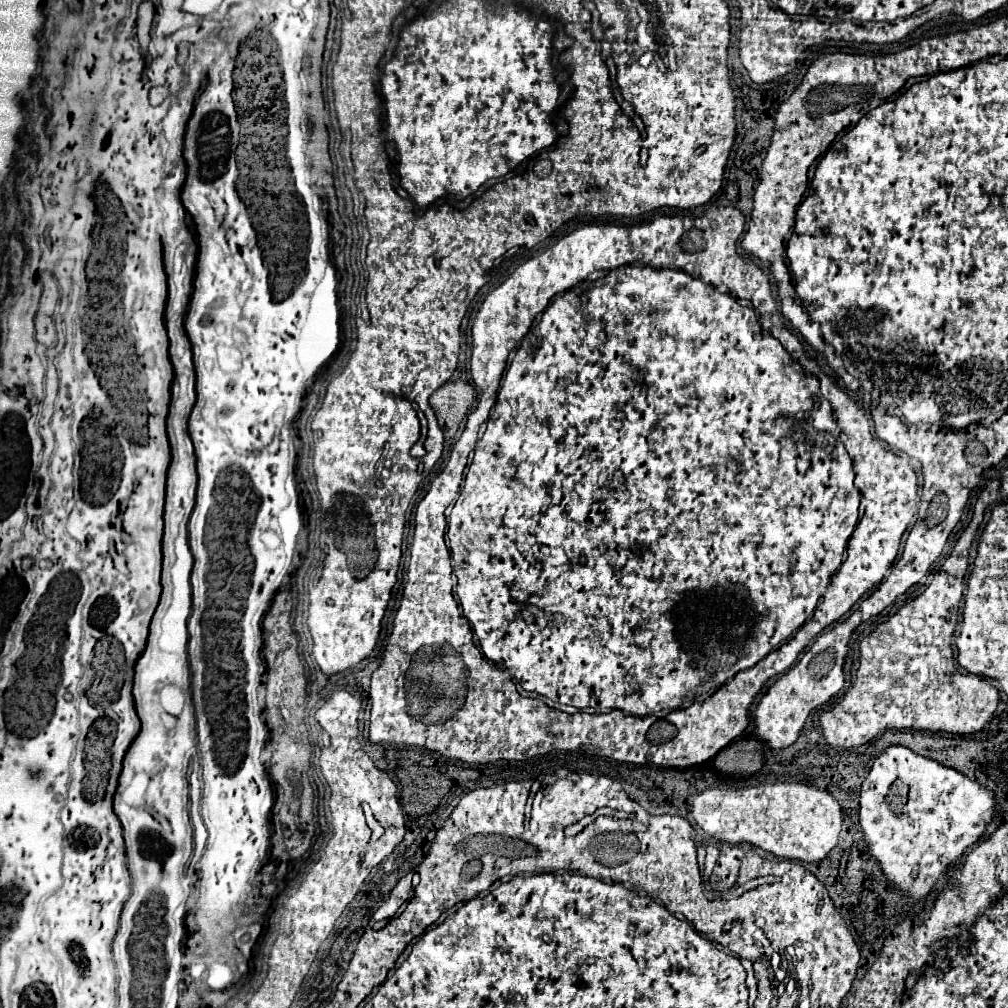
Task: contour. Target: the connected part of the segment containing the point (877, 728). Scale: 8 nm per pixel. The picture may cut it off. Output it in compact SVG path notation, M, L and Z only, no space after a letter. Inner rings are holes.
M1000 479L986 483L974 506L972 519L927 590L905 604L889 622L877 626L863 638L861 664L853 686L833 710L821 712L819 716L825 740L831 748L859 748L885 730L903 728L971 734L991 720L999 704L999 692L995 686L953 662L951 636L957 624L959 602L963 598L963 576L969 566L969 548L989 504L997 503L996 495L999 502L1001 488Z

